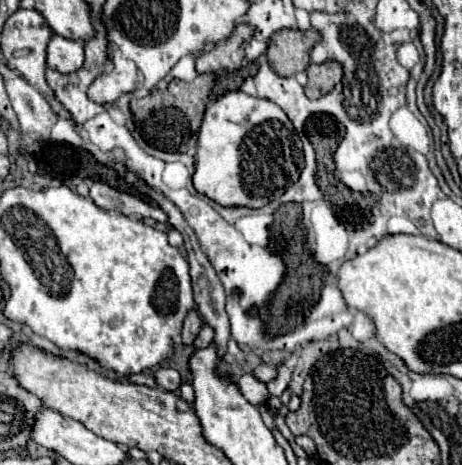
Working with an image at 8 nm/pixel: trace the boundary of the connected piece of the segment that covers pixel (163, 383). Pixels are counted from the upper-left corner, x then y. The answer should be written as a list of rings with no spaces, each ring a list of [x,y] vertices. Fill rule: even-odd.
[[[158,369],[156,381],[158,381],[158,385],[160,385],[162,389],[166,389],[166,391],[176,391],[176,389],[180,387],[180,383],[182,383],[178,371],[174,371],[174,369]]]

